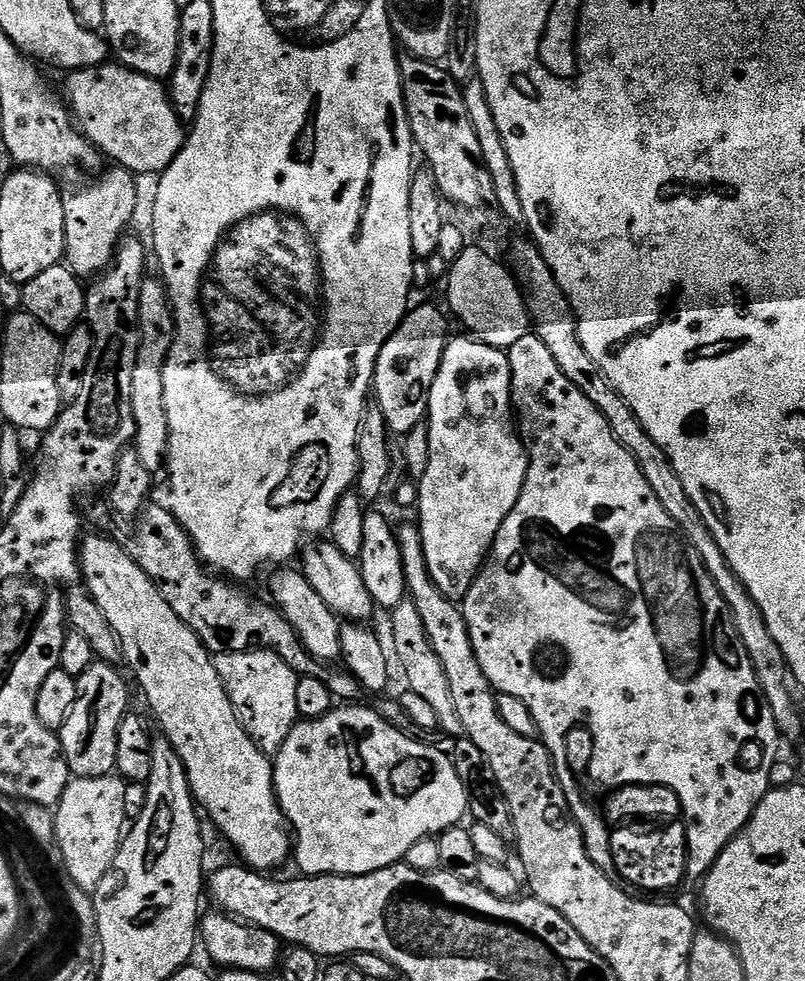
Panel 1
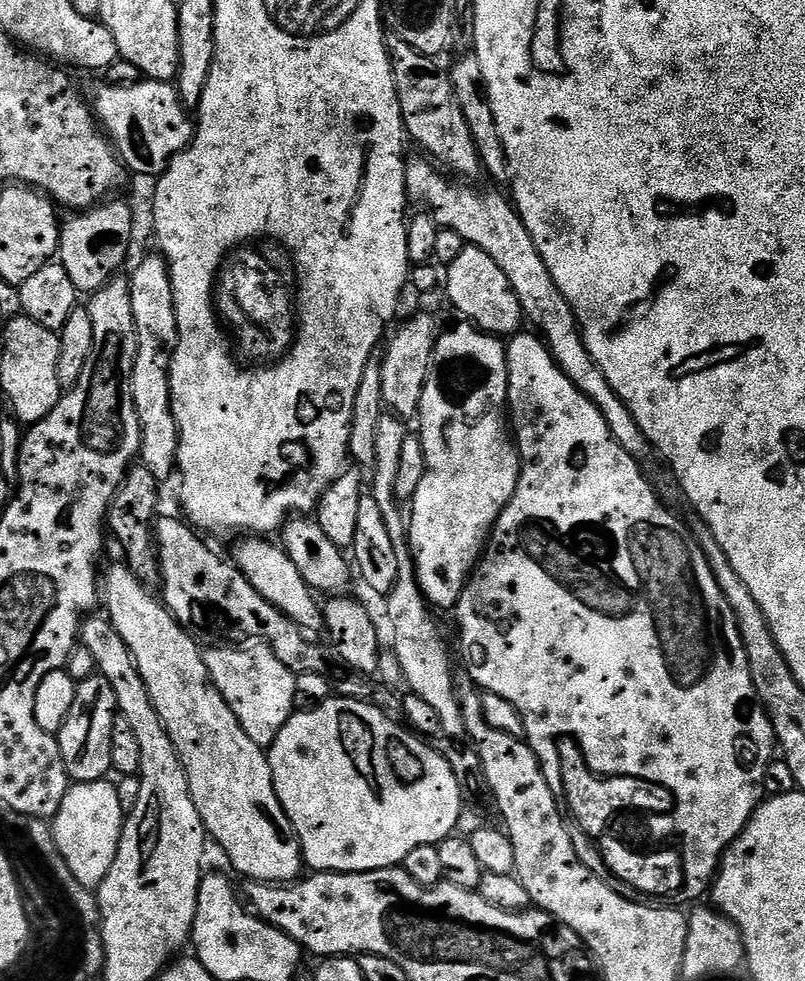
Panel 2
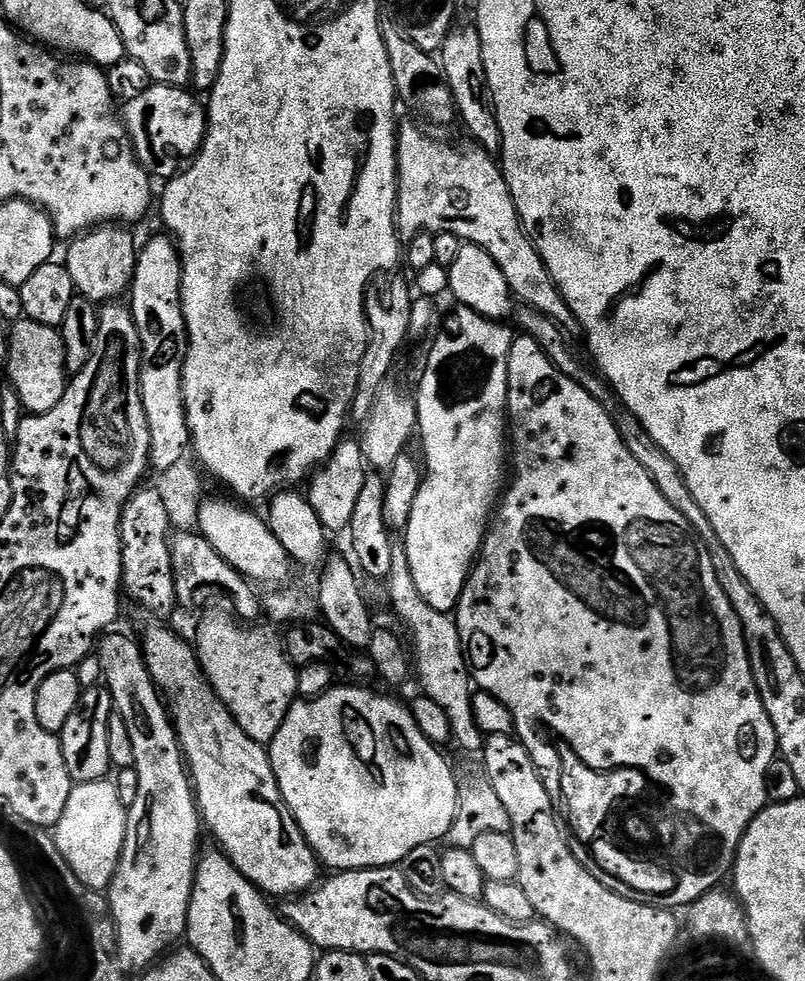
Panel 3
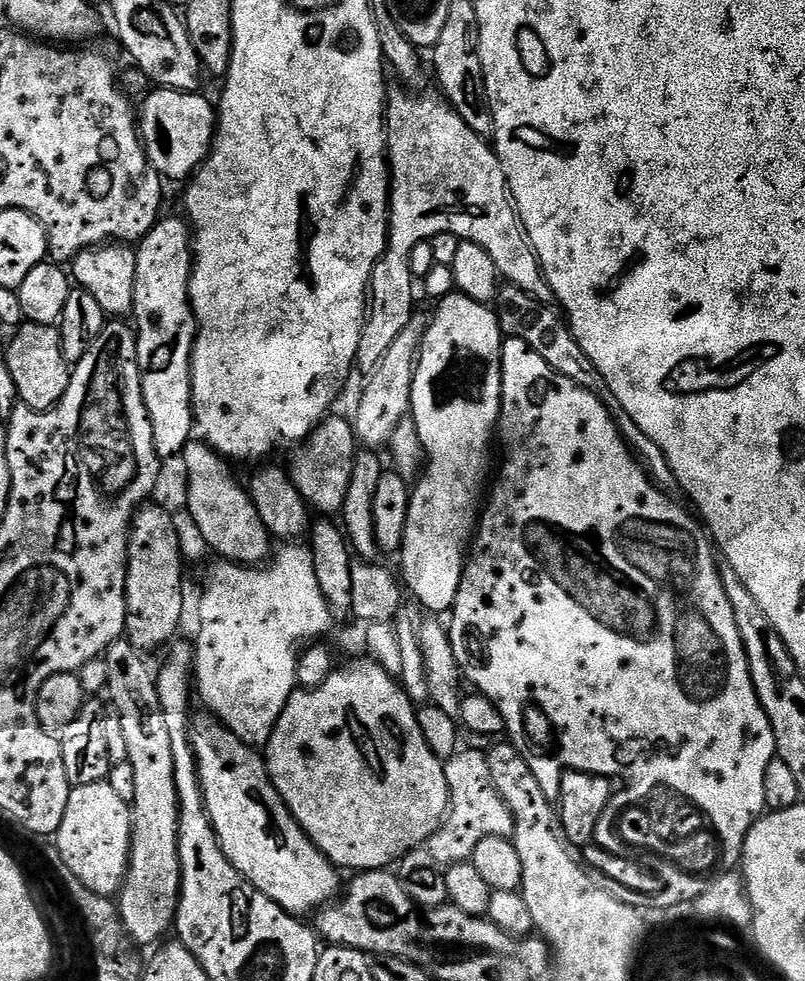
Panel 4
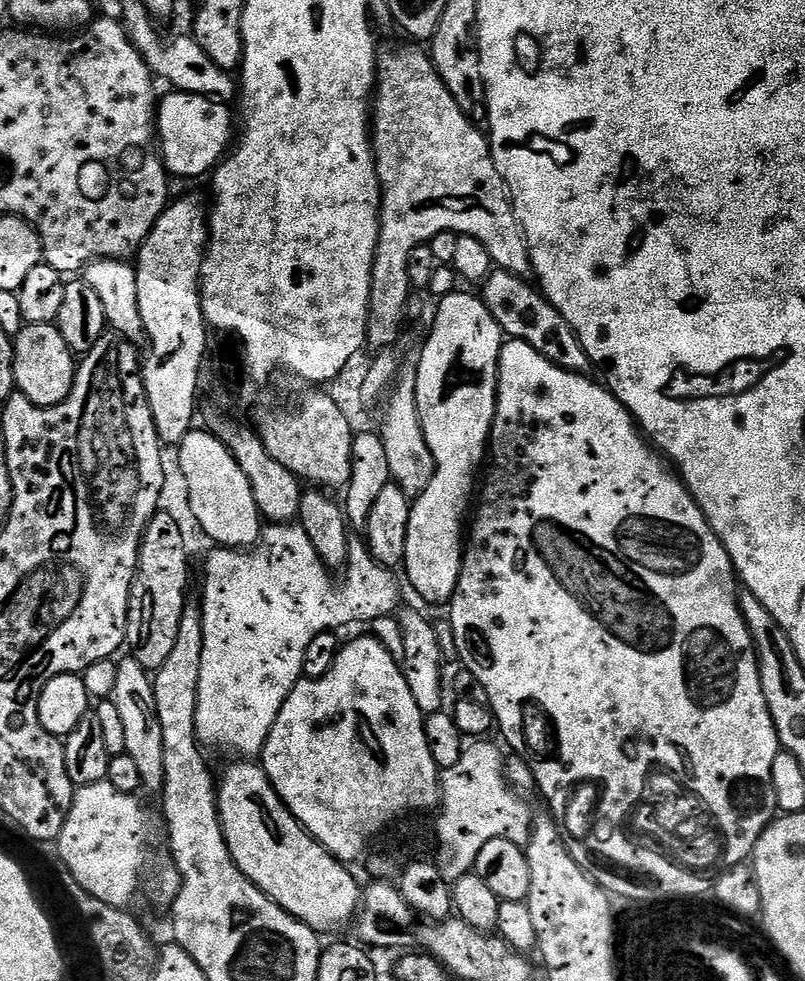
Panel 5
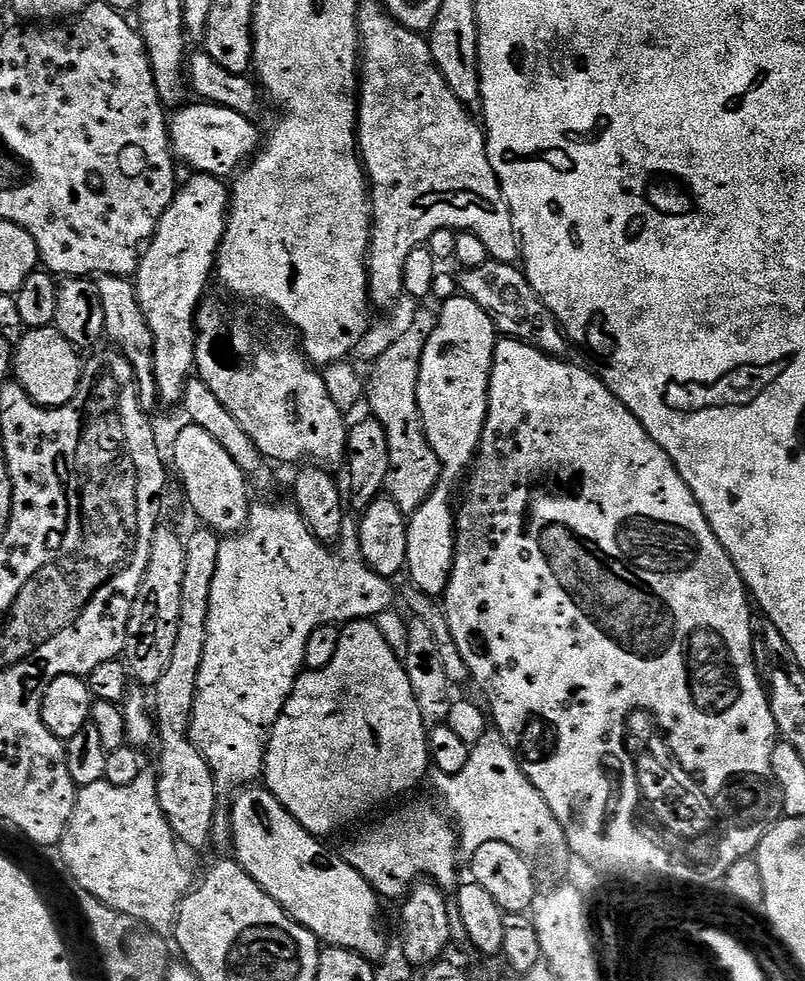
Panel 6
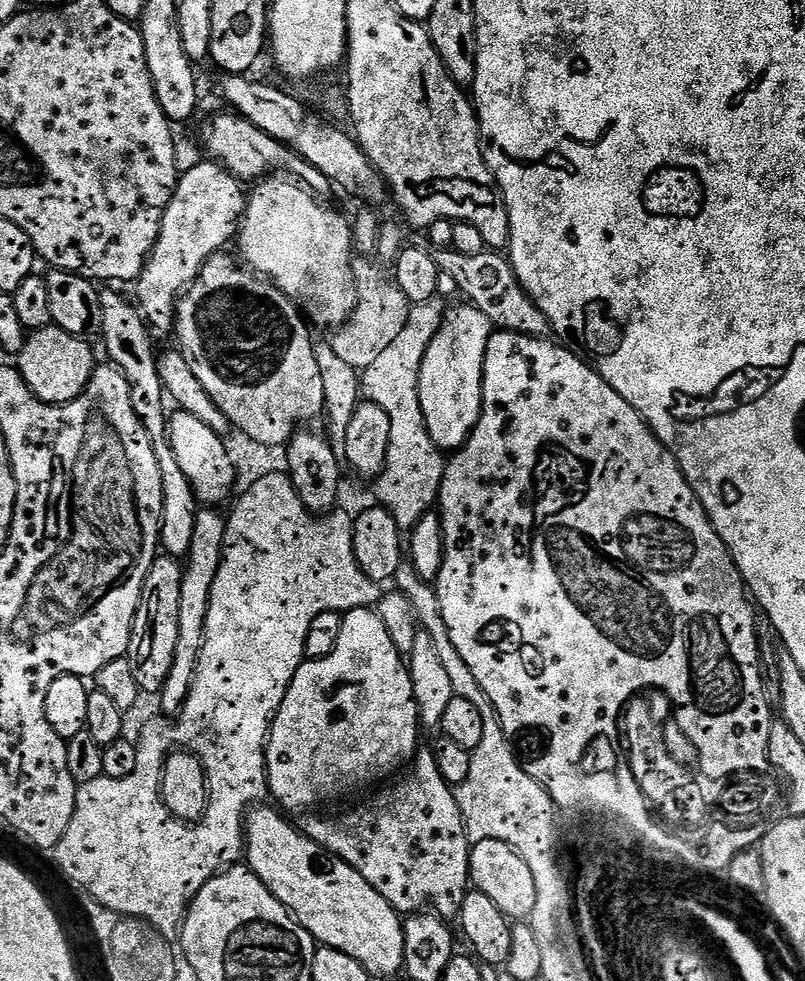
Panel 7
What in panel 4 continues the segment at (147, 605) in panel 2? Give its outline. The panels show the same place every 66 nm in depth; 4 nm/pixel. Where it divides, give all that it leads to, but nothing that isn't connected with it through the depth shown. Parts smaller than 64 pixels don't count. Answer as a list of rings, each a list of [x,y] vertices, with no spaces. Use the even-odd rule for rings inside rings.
[[[211,714],[193,715],[192,717],[192,745],[196,751],[196,761],[200,764],[200,784],[204,790],[204,804],[208,807],[208,817],[212,820],[212,828],[216,832],[216,838],[220,841],[220,849],[226,854],[226,858],[230,861],[237,870],[246,877],[246,879],[253,884],[259,892],[266,894],[266,898],[270,898],[276,905],[283,908],[285,912],[293,914],[304,914],[300,912],[312,912],[323,909],[325,906],[331,905],[333,901],[337,899],[340,888],[340,876],[335,864],[332,861],[327,860],[319,848],[317,848],[315,842],[308,837],[304,832],[304,828],[292,817],[292,811],[284,805],[284,799],[278,794],[278,790],[274,786],[274,782],[268,776],[268,765],[261,753],[257,751],[253,745],[245,742],[245,740],[239,740],[231,730],[224,727],[215,716]]]

